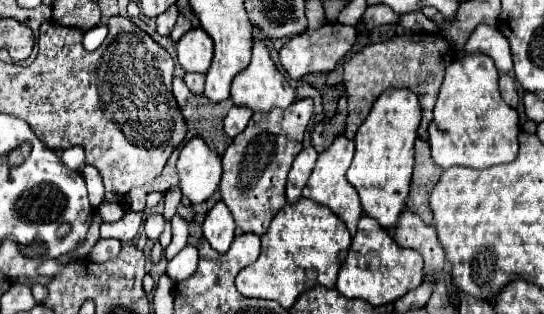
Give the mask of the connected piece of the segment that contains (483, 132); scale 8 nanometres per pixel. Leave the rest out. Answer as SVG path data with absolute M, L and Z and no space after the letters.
M461 54L447 66L445 80L435 104L435 118L429 124L431 160L439 168L461 164L469 168L489 168L491 164L513 162L519 154L519 114L499 96L497 68L485 54Z

